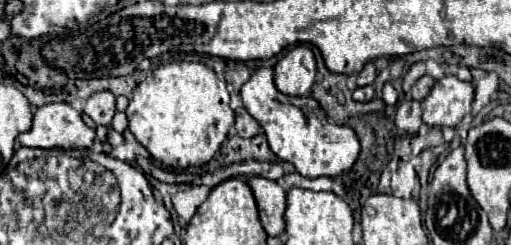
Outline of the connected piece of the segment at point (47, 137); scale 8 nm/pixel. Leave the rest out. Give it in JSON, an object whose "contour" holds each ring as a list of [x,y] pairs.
{"contour":[[[67,102],[41,106],[33,116],[33,126],[19,134],[21,146],[29,148],[89,148],[93,140],[95,130]]]}

